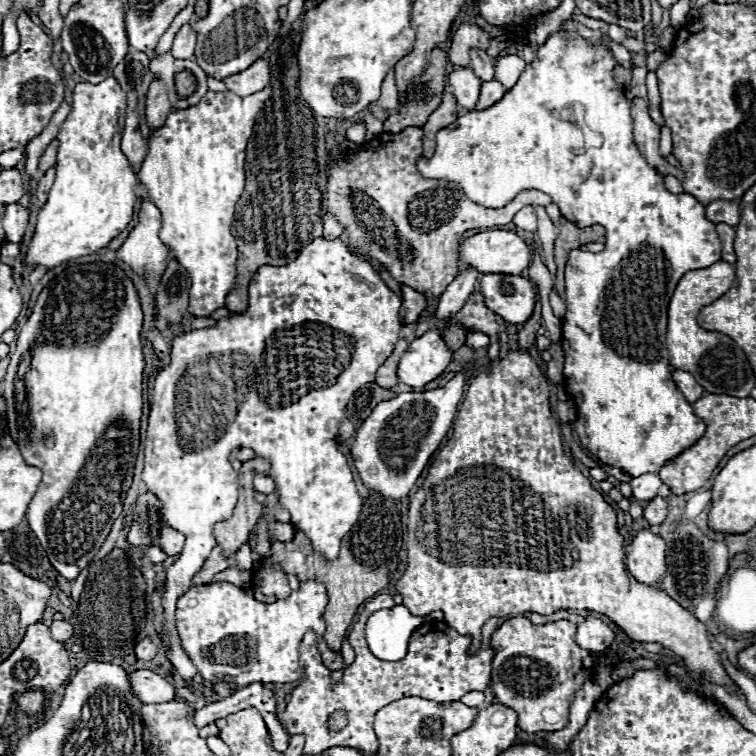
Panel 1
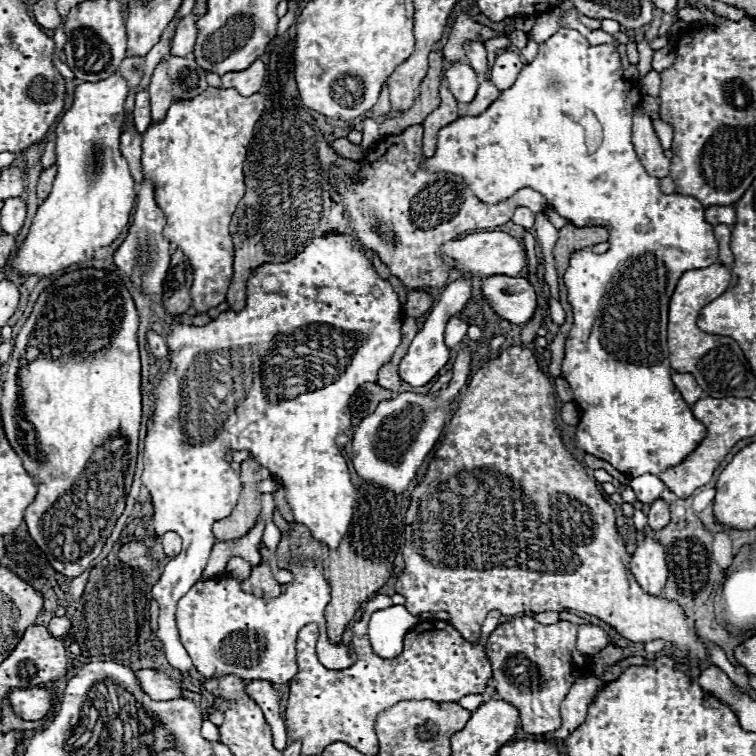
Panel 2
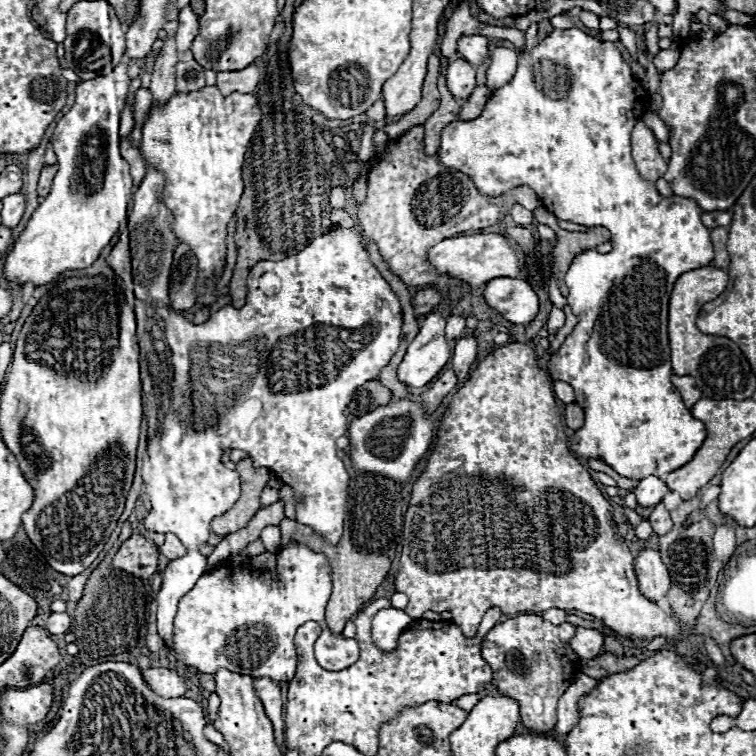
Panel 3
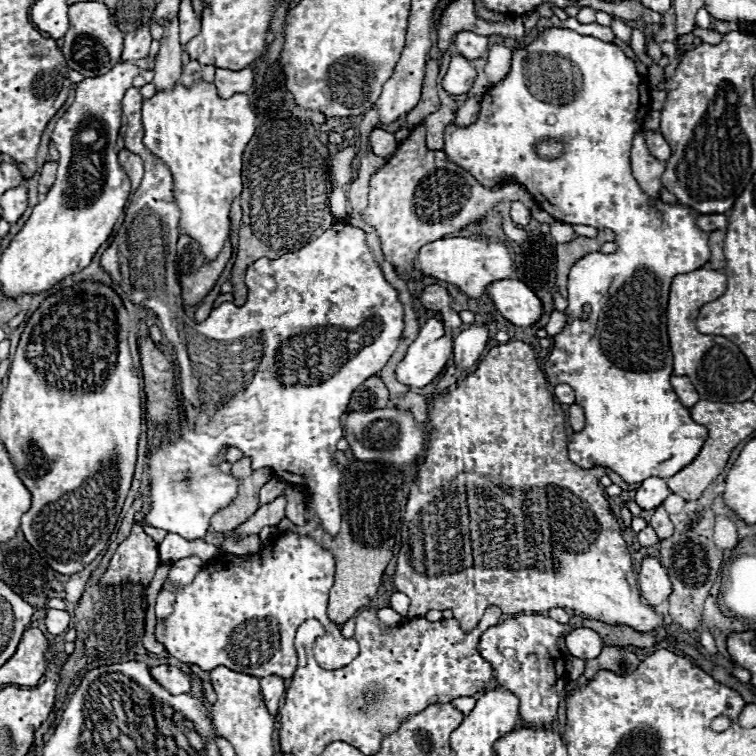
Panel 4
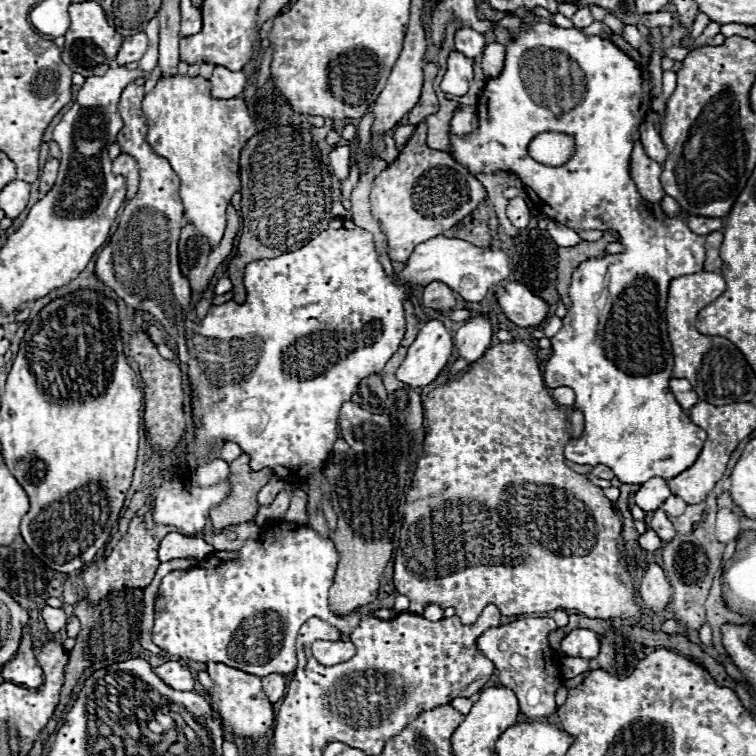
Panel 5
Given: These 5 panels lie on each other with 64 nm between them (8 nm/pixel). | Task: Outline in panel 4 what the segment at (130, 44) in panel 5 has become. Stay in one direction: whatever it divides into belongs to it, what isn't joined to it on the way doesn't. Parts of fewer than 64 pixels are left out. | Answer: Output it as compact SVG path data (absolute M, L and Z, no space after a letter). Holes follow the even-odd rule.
M152 16L144 26L140 26L140 28L136 28L136 30L126 34L124 50L122 50L122 60L124 62L132 62L132 60L140 60L140 58L148 56L150 42L152 42L150 24L152 24Z

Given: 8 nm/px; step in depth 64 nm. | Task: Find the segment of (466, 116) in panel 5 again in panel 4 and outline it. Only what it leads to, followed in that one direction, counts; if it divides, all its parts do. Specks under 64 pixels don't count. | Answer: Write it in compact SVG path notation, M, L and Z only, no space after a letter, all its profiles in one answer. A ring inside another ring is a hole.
M482 94L470 96L470 98L458 108L456 120L454 120L456 126L468 126L468 124L472 124L472 122L478 118L478 112L480 112L480 96L482 96Z

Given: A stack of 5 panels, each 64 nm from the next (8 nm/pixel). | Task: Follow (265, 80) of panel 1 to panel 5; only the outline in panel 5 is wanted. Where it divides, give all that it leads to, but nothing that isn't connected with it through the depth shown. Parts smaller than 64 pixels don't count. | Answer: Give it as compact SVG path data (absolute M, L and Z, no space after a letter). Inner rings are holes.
M216 66L214 68L214 74L210 78L210 84L212 84L212 96L216 98L222 98L222 100L228 100L228 98L236 98L244 92L246 88L246 74L242 70L238 72L232 72L224 66Z

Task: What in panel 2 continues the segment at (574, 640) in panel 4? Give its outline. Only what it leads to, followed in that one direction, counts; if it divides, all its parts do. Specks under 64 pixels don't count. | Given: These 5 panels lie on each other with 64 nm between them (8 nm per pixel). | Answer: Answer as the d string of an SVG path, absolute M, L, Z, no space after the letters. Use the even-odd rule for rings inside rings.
M584 624L578 626L578 642L576 648L586 654L586 656L594 656L598 654L602 648L606 648L610 644L610 636L598 626L598 624Z

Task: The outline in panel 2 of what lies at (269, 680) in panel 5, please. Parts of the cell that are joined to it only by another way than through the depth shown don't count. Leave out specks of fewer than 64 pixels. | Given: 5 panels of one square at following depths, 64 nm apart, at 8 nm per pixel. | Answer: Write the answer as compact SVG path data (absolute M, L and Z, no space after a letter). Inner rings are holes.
M252 680L246 684L246 694L262 708L266 722L270 724L270 730L274 736L274 748L284 750L288 744L286 726L280 716L280 698L278 698L276 690L272 688L272 684L264 682L264 680Z

